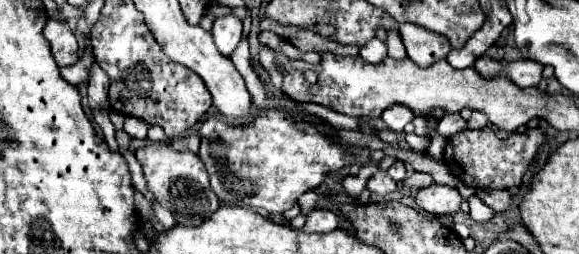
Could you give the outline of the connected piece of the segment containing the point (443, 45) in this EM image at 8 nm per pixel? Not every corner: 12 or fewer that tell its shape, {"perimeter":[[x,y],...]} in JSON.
{"perimeter":[[401,25],[407,57],[421,67],[445,59],[447,37]]}

